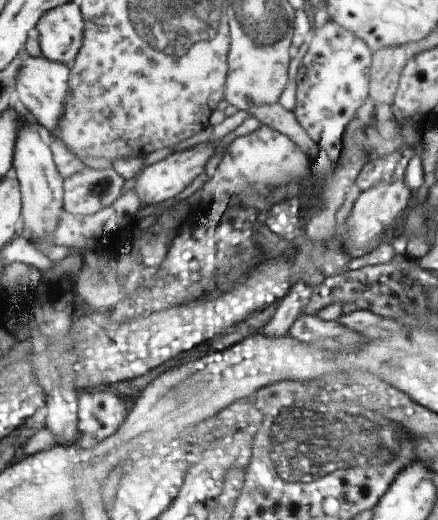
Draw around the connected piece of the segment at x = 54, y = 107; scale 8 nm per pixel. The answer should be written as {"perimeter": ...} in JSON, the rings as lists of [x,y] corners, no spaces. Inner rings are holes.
{"perimeter":[[[26,57],[16,78],[19,100],[36,117],[37,125],[42,124],[50,132],[58,127],[65,112],[66,96],[69,93],[70,68],[63,63],[53,62],[43,57]]]}

